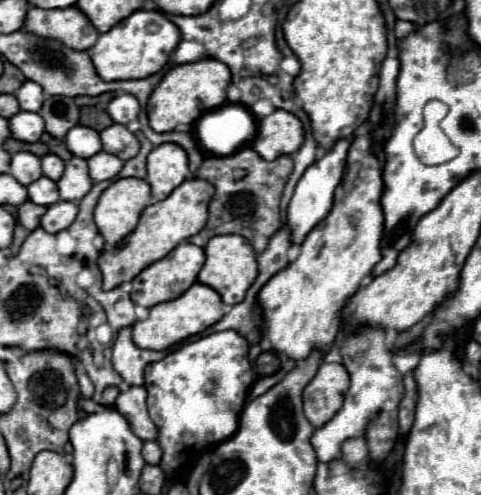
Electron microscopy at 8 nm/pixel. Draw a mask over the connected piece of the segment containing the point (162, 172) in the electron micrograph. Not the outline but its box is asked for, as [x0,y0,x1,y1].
[146,143,190,201]

